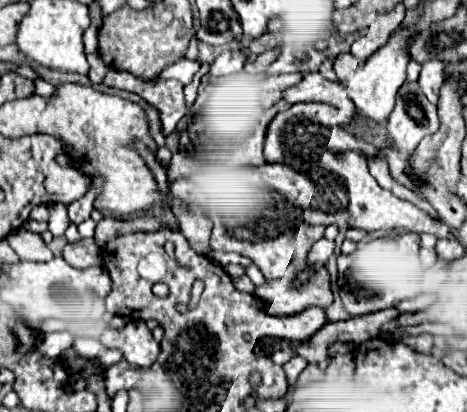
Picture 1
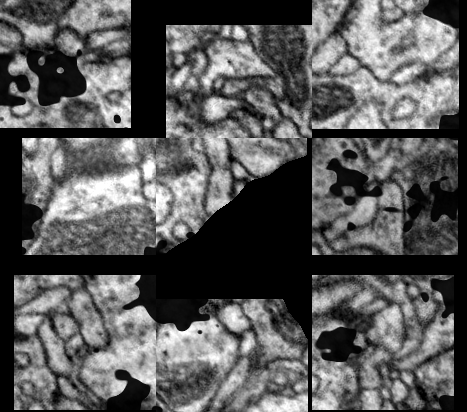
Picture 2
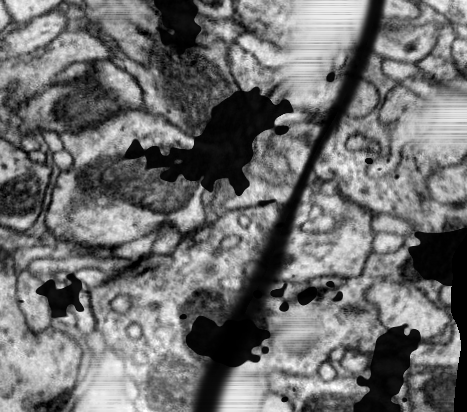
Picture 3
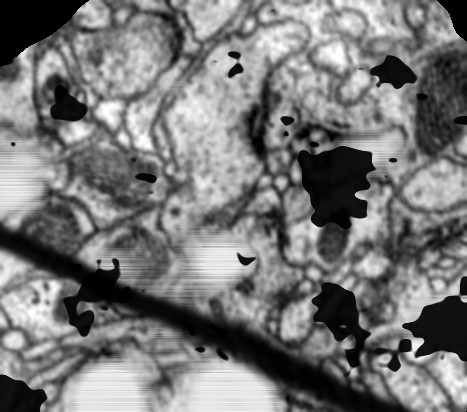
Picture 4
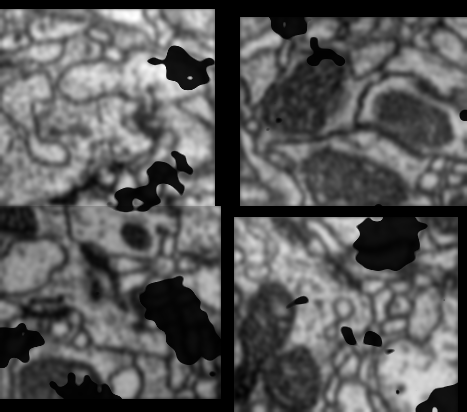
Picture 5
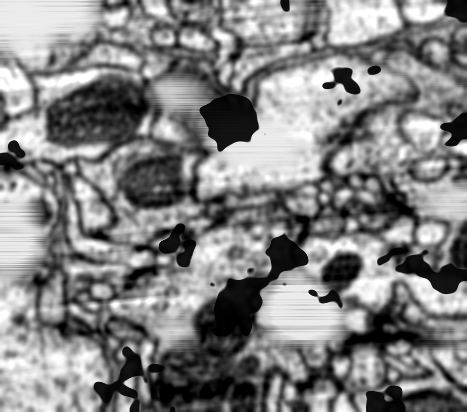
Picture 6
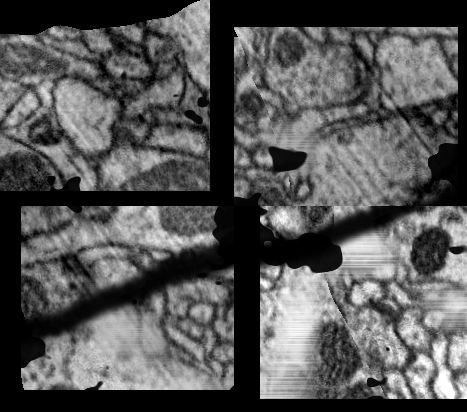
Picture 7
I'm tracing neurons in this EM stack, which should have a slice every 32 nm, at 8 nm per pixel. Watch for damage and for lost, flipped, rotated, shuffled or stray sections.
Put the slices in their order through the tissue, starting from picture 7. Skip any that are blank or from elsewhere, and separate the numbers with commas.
7, 6, 4, 1, 5, 3, 2

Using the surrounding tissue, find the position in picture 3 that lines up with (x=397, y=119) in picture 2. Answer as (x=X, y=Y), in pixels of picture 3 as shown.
(x=367, y=315)

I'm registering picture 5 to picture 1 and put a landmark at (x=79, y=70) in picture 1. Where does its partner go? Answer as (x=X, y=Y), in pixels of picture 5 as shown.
(x=145, y=32)

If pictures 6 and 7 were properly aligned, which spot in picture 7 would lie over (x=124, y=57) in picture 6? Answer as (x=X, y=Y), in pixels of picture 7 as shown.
(x=183, y=142)

